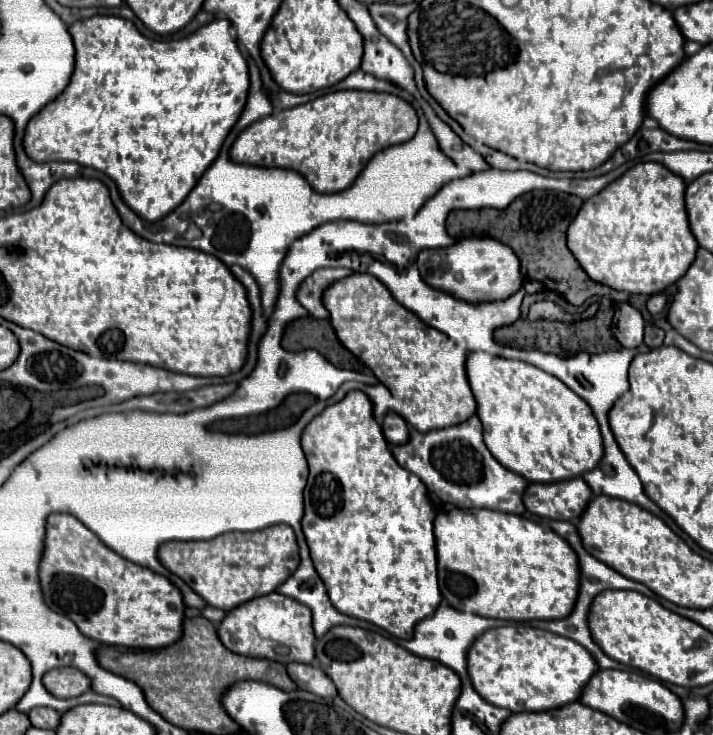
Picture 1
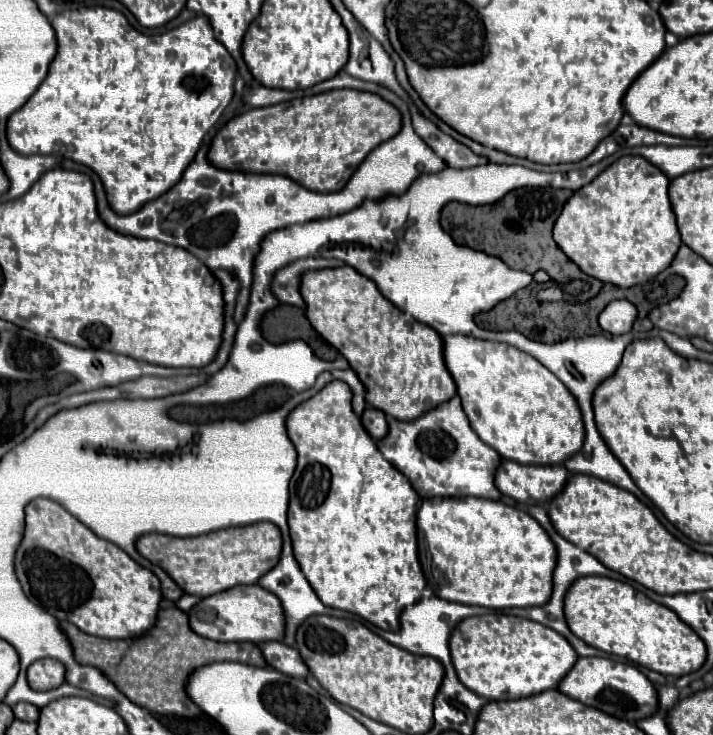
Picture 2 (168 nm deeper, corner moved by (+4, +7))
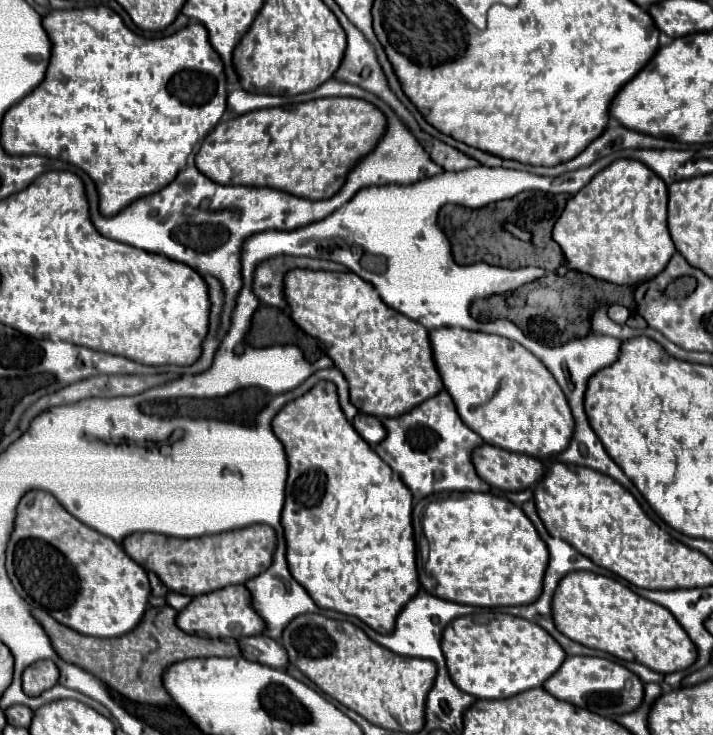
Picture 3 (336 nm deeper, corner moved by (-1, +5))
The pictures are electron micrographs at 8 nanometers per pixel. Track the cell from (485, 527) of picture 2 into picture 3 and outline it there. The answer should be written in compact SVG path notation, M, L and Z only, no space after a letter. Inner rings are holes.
M491 493L437 497L423 507L421 525L429 541L429 559L419 569L419 583L427 593L479 607L527 605L539 595L547 547L521 507L509 499Z

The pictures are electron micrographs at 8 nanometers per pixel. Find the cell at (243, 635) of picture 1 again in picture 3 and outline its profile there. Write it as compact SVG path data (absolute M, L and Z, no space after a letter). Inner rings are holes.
M227 585L223 589L197 595L191 599L191 603L179 611L177 615L177 627L185 633L199 635L199 637L215 637L215 639L239 639L257 635L265 629L265 623L261 617L251 609L251 595L245 589L245 585Z

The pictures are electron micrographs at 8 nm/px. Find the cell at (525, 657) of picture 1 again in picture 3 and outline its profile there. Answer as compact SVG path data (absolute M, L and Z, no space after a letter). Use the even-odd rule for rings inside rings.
M481 611L453 619L441 635L441 651L451 681L477 699L501 699L541 687L565 661L559 645L543 627L499 611Z

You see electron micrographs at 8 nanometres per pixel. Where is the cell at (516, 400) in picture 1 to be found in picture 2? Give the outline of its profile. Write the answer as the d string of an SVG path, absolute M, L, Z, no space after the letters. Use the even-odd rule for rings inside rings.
M450 335L444 337L444 361L456 381L458 395L472 429L478 433L478 437L482 437L482 441L486 441L486 445L498 449L504 459L516 461L520 465L564 465L564 461L582 449L584 421L576 397L532 355L526 355L524 351L506 343Z

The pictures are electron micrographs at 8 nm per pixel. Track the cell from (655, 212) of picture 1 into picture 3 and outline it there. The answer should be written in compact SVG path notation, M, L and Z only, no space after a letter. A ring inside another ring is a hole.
M617 159L599 171L579 193L567 201L567 207L553 227L553 239L561 247L567 261L557 269L558 275L576 271L587 273L595 279L611 281L615 285L637 286L659 275L659 271L663 271L667 265L667 259L671 259L675 253L675 245L667 229L667 185L643 163L633 159Z

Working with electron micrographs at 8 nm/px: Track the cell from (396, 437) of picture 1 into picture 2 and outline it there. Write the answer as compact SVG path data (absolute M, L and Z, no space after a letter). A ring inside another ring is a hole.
M366 407L364 415L362 415L362 423L364 423L366 431L370 433L370 437L376 439L376 441L382 439L382 437L386 437L386 433L388 433L388 419L376 407Z

